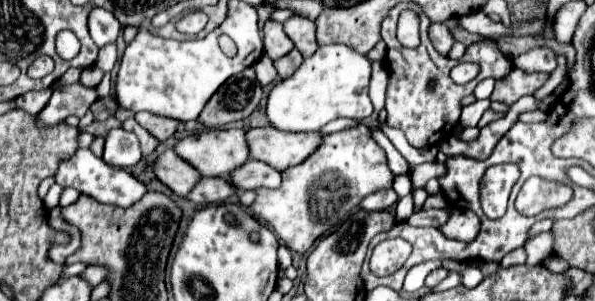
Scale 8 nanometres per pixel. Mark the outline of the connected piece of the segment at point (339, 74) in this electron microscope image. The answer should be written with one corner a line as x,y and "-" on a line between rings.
325,45
319,47
311,57
307,57
301,67
287,79
273,85
265,115
271,127
287,133
301,131
319,131
325,123
351,117
363,119
373,113
373,105
369,99
369,77
371,77
371,61
351,51
345,45

